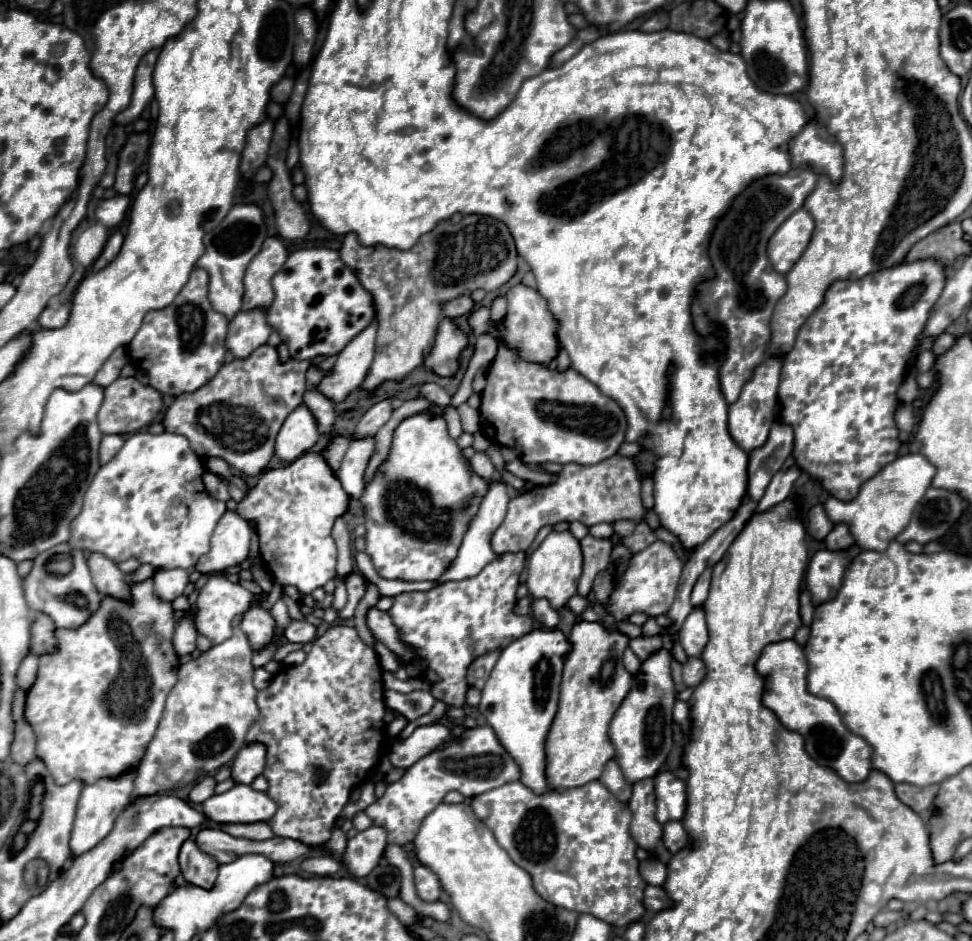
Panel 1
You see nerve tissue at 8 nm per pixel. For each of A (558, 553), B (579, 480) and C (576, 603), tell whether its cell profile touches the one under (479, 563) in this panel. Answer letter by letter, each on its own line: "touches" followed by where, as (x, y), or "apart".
A: apart
B: touches (498, 528)
C: apart

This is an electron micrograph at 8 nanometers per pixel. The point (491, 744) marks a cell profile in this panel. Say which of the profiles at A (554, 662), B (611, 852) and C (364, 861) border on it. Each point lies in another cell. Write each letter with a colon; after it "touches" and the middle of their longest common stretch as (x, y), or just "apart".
A: touches (504, 748)
B: touches (495, 787)
C: touches (385, 830)

